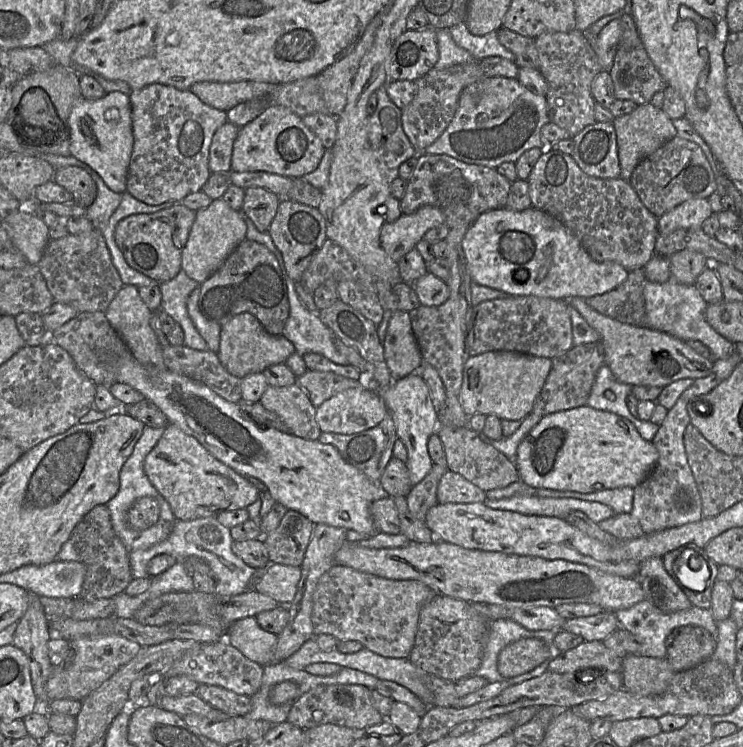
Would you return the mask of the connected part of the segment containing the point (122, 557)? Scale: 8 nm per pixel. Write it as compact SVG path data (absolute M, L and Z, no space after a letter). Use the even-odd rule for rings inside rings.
M98 505L91 509L73 529L70 541L86 567L82 590L78 598L93 602L100 599L113 599L124 593L134 579L130 556L114 532L110 511L106 505Z

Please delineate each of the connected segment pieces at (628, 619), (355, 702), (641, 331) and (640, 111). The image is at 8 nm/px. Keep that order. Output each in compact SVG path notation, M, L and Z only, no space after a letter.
M643 600L628 609L617 611L615 614L620 625L619 628L626 629L640 638L641 647L638 652L639 656L665 658L666 638L673 629L679 626L697 625L708 630L715 638L718 631L718 625L712 614L711 608L703 609L692 606L688 609L676 612L664 612L656 608L648 601Z
M319 685L298 697L292 704L287 721L303 730L323 724L364 729L379 724L384 717L371 703L370 690L364 685Z
M572 297L566 301L600 334L605 357L604 365L619 382L632 386L665 387L680 379L696 380L710 374L713 363L696 353L684 341L664 332L620 323L591 308L585 299Z
M651 103L637 105L629 114L614 118L612 123L617 135L620 178L627 181L630 181L640 161L677 135L677 130L668 115L662 108L655 107Z

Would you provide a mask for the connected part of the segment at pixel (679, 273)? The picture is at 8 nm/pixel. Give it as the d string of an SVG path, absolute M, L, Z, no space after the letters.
M684 249L670 256L671 278L679 283L693 285L711 262L696 251Z

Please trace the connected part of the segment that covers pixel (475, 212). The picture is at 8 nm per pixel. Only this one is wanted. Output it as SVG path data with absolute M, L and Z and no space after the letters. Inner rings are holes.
M417 154L417 165L407 180L405 194L399 200L402 214L412 214L425 205L441 210L451 229L471 225L482 213L506 205L512 182L495 168L468 164L445 154Z

